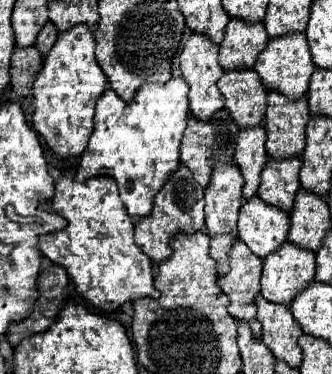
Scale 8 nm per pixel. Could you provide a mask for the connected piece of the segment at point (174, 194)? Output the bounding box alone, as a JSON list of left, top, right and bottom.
[135,163,203,263]

